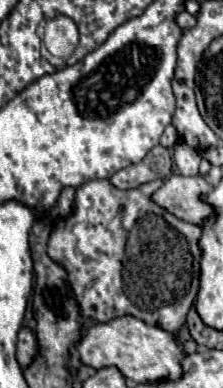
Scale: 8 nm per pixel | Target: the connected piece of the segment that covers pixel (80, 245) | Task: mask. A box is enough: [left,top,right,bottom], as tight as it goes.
[49,180,201,334]

